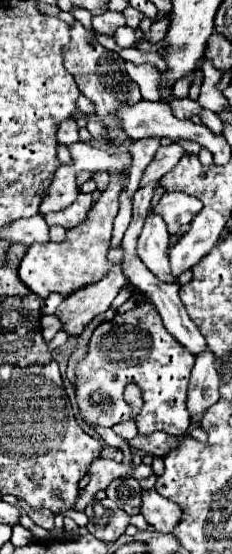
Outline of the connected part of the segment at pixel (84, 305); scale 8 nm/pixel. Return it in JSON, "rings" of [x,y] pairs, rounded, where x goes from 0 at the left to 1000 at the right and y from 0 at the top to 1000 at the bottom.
{"rings":[[[526,442],[474,449],[474,471],[491,475],[491,486],[474,489],[474,496],[457,496],[422,511],[353,518],[345,525],[319,525],[241,558],[241,569],[276,583],[276,597],[293,597],[302,605],[353,601],[353,594],[414,569],[448,565],[474,554],[474,547],[517,529],[517,522],[543,518],[543,514],[560,514],[552,500],[517,489],[517,478],[534,471],[534,449],[526,449]]]}

